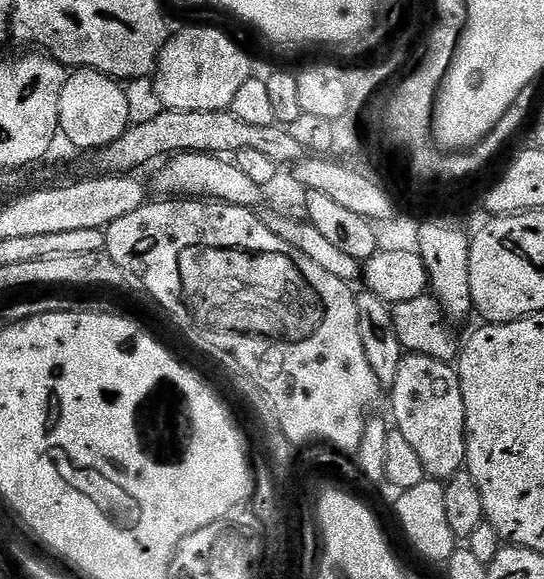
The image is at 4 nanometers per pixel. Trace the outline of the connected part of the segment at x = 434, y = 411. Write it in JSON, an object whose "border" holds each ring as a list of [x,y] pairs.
{"border":[[[405,355],[390,396],[395,431],[401,432],[409,440],[411,448],[422,461],[425,477],[441,482],[451,480],[465,467],[468,459],[466,406],[459,371],[441,360]]]}

